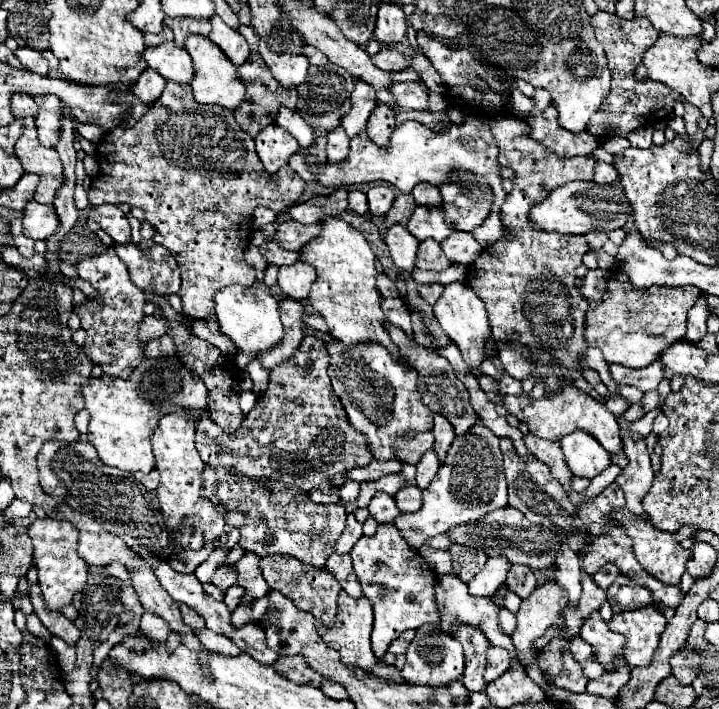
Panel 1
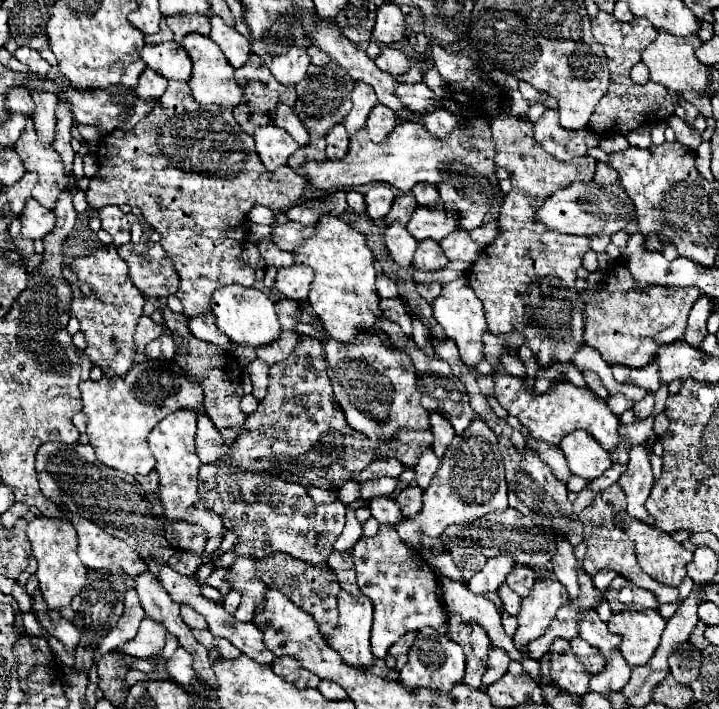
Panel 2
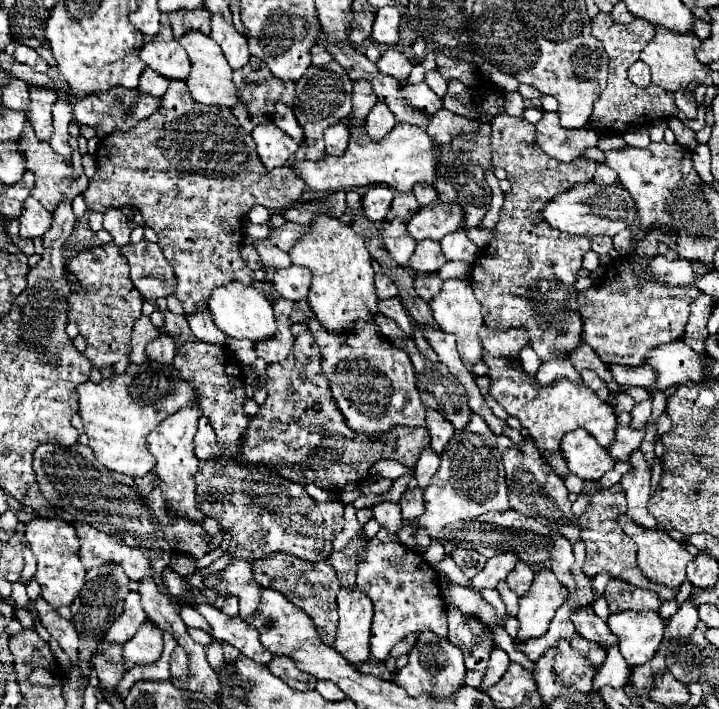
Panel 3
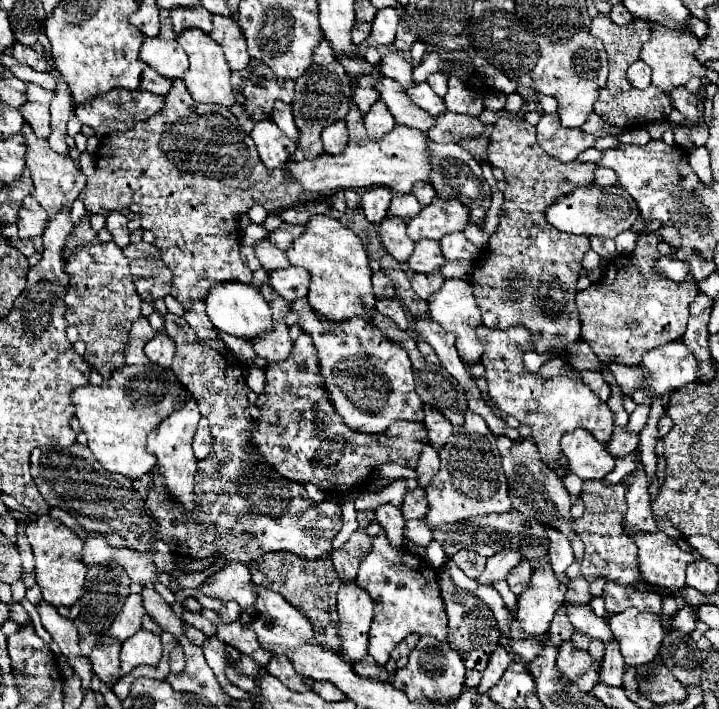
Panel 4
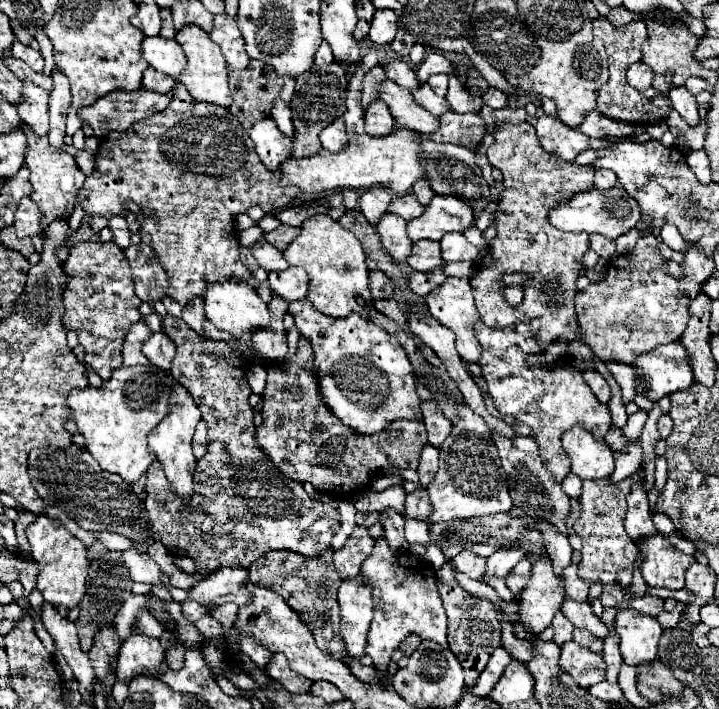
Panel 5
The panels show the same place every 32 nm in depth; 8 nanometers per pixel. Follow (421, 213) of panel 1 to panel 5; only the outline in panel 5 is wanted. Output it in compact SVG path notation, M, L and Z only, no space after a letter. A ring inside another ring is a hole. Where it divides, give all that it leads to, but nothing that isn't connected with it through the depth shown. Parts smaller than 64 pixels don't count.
M434 196L424 214L408 222L410 240L442 240L448 232L466 232L474 226L474 210L454 196Z

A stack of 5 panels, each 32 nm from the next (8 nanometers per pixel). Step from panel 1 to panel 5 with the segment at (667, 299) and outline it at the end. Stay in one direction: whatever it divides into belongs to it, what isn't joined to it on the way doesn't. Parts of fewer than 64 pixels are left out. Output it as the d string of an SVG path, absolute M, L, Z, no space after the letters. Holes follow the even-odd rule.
M644 236L638 240L632 252L616 256L608 266L608 276L600 282L590 284L584 292L576 292L574 306L576 306L576 318L582 326L582 340L592 348L592 352L600 360L618 360L624 364L632 364L640 350L644 350L644 344L666 344L676 342L686 330L688 324L688 282L686 280L674 280L666 276L664 270L664 258L658 250L658 242L654 236Z

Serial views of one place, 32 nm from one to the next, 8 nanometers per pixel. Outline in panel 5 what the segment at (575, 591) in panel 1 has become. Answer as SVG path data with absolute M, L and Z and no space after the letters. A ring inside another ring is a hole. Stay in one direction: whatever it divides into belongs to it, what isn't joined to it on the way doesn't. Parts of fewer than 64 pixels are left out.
M536 520L538 524L538 530L542 532L544 536L544 542L546 542L546 552L552 560L552 566L554 566L554 572L558 576L562 576L562 570L570 564L570 556L572 556L572 548L568 544L568 538L558 532L552 524L548 524L548 520Z

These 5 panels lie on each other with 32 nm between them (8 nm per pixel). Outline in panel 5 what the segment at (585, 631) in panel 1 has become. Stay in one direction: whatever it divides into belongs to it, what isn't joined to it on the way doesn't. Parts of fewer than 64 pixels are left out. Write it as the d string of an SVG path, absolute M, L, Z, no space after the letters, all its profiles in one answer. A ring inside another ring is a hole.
M564 598L560 610L576 628L586 628L598 638L604 638L608 634L606 624L592 612L588 602L574 602L570 598Z

